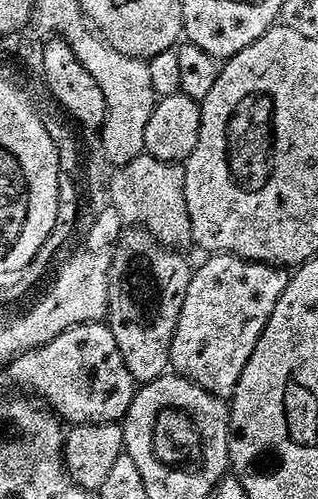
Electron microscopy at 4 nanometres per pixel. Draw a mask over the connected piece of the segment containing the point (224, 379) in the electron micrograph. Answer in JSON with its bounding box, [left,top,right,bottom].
[171,255,291,402]

